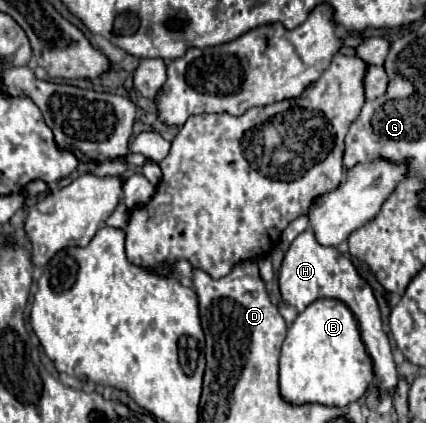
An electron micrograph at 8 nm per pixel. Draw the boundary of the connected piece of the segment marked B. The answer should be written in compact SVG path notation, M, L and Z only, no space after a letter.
M317 299L287 329L279 357L281 397L291 405L321 403L345 407L365 395L373 381L373 365L359 335L357 321L345 303Z

